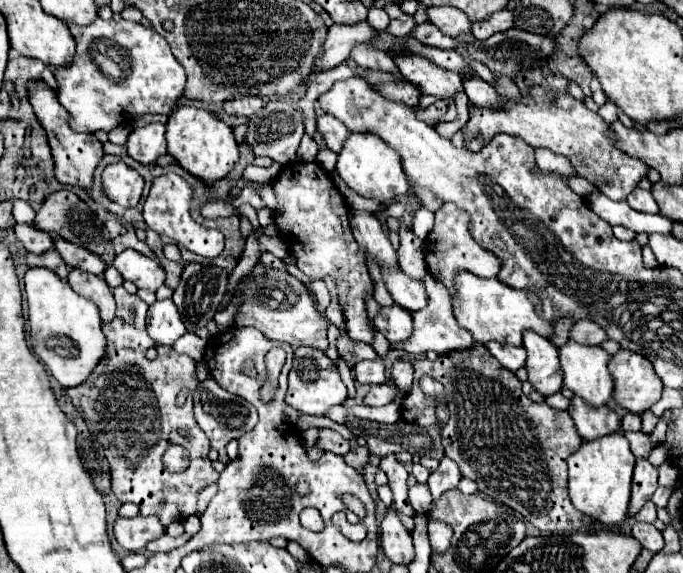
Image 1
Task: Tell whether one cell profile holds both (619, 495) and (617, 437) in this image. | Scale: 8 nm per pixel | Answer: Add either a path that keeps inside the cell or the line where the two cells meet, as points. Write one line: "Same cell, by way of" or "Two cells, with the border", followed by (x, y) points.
Same cell, by way of (614, 481)

